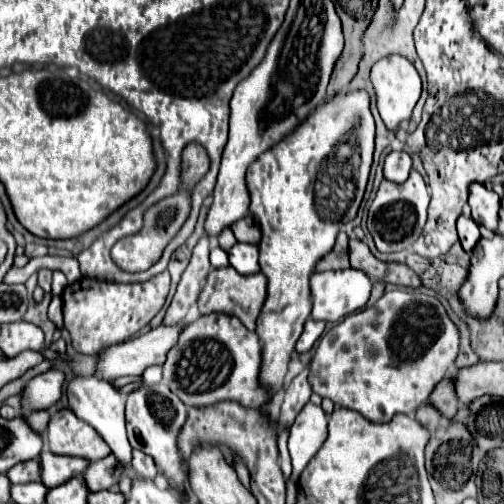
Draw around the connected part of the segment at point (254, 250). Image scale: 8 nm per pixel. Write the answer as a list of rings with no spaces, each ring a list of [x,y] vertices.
[[[237,243],[229,251],[229,263],[241,275],[253,275],[259,269],[259,247],[251,243]]]

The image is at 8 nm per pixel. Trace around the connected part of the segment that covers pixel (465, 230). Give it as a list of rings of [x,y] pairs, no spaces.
[[[461,215],[457,219],[457,231],[459,231],[459,239],[461,239],[461,245],[465,251],[473,251],[473,247],[477,245],[477,241],[481,239],[481,231],[479,231],[479,225],[471,219],[471,217],[465,217]]]

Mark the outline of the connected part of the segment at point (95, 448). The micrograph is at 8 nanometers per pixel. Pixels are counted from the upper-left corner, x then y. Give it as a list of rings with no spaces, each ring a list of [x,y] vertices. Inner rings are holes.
[[[69,407],[59,409],[51,415],[47,441],[49,449],[57,455],[83,457],[89,461],[99,461],[111,453],[105,439],[101,439],[91,425],[77,419]]]

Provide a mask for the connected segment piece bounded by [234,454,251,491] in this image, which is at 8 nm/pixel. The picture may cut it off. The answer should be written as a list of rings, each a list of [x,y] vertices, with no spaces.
[[[234,454],[235,457],[235,470],[237,472],[237,475],[239,477],[239,480],[249,491],[251,491],[250,487],[250,473],[247,469],[245,463],[242,461],[241,457],[237,454]]]

